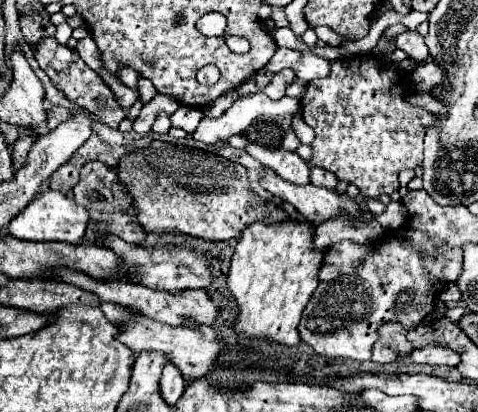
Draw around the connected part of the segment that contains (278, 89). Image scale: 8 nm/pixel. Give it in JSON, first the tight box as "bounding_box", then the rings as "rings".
{"bounding_box":[264,71,294,99],"rings":[[[280,71],[280,73],[266,85],[264,95],[266,95],[266,97],[272,97],[272,99],[280,99],[280,97],[284,95],[284,91],[286,91],[288,81],[292,81],[292,79],[294,79],[294,73],[290,73],[290,71]]]}

